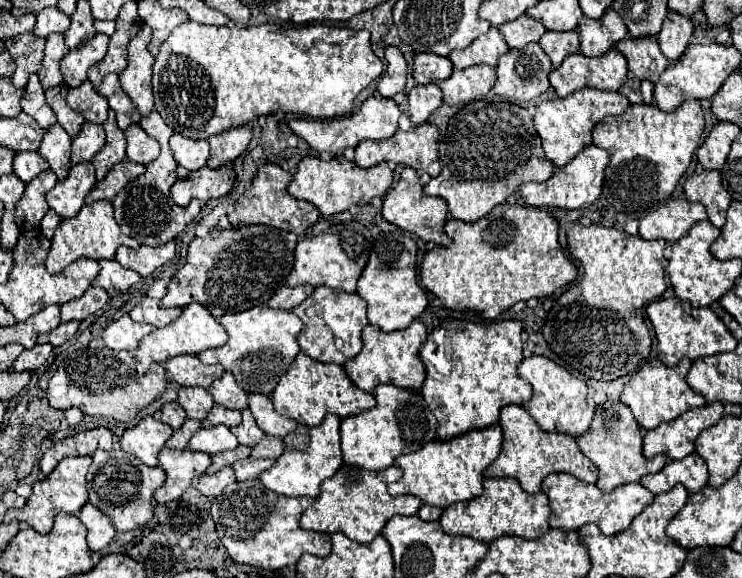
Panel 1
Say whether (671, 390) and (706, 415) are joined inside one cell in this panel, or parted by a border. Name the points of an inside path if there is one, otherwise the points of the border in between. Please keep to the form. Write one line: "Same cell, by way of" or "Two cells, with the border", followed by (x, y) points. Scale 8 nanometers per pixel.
Two cells, with the border (646, 431), (654, 430), (665, 422), (672, 422), (681, 414), (693, 408), (704, 406), (707, 403)

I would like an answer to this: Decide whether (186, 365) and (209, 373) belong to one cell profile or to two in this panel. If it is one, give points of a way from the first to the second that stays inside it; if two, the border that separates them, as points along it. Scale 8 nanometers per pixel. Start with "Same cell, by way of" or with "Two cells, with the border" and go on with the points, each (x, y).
Same cell, by way of (197, 373)

